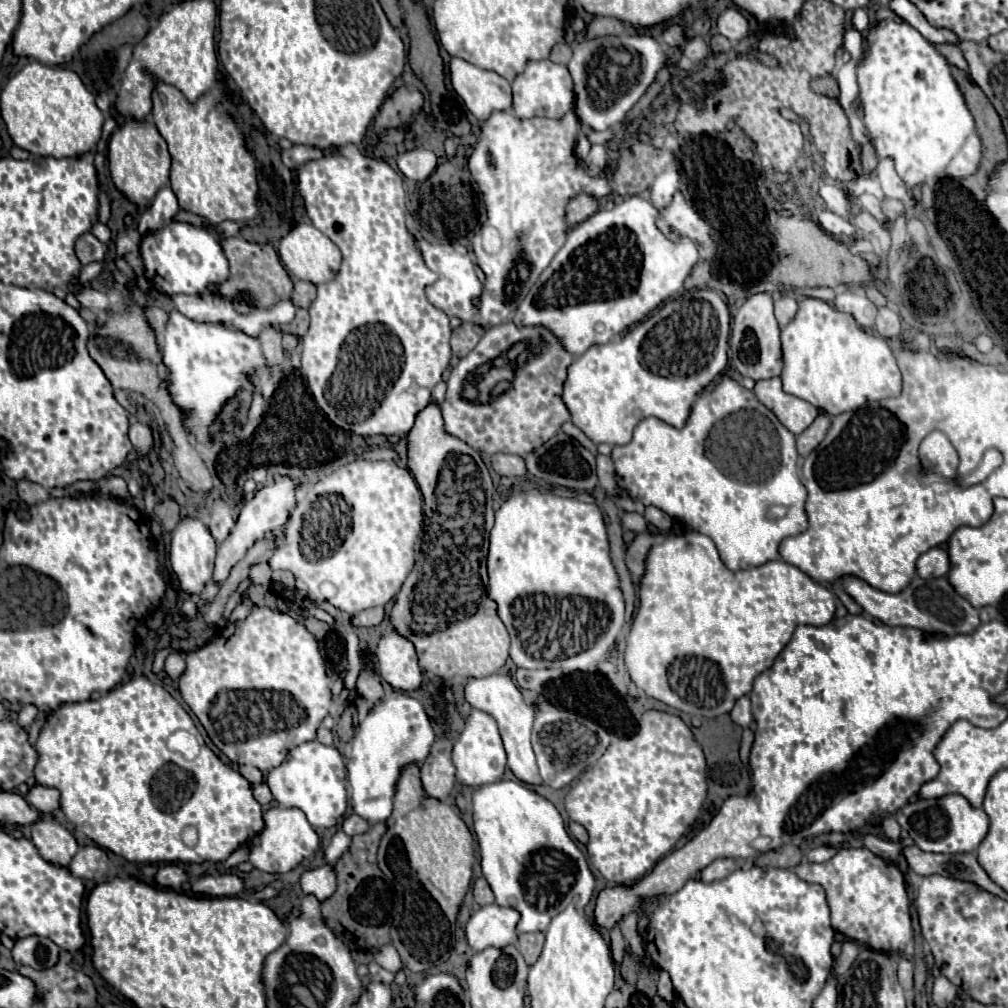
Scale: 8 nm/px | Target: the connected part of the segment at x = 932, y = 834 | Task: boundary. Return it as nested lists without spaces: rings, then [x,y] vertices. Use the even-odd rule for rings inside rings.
[[[947,794],[941,798],[915,798],[899,814],[895,814],[899,826],[909,832],[913,842],[925,852],[973,852],[989,830],[989,816],[983,808],[973,808],[961,794]]]

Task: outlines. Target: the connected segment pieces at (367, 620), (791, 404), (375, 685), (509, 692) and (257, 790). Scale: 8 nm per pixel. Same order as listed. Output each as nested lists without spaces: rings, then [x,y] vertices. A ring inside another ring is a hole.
[[[375,606],[375,608],[369,608],[369,610],[359,612],[353,618],[353,624],[357,624],[357,626],[373,626],[373,624],[381,624],[383,618],[385,618],[383,606]]]
[[[769,378],[769,380],[757,382],[753,394],[795,436],[805,432],[813,424],[813,420],[819,416],[819,410],[815,410],[815,406],[811,406],[809,402],[803,402],[801,398],[785,394],[781,390],[779,378]]]
[[[367,674],[359,676],[357,692],[363,698],[367,698],[371,704],[375,704],[375,702],[379,702],[379,698],[383,698],[383,686],[381,686],[381,682],[373,674],[371,676],[367,676]]]
[[[495,672],[491,676],[483,676],[483,678],[467,678],[465,700],[473,708],[483,710],[497,720],[499,732],[501,732],[501,738],[505,744],[505,752],[507,752],[507,766],[511,768],[511,772],[527,784],[541,784],[539,770],[535,764],[535,754],[531,748],[531,726],[533,726],[535,710],[533,710],[533,706],[529,706],[525,702],[515,680],[509,674],[501,674],[501,672]]]
[[[265,782],[253,786],[253,796],[255,796],[255,800],[257,800],[261,806],[267,806],[267,804],[273,800],[271,790],[269,790],[269,786],[267,786]]]

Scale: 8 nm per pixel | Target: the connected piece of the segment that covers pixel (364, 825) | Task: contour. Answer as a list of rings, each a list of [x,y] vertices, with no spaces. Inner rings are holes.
[[[351,814],[351,816],[347,816],[347,818],[343,820],[341,828],[343,828],[343,832],[347,832],[349,836],[357,836],[357,834],[365,834],[365,832],[369,832],[371,824],[369,824],[367,820],[363,820],[361,816]]]

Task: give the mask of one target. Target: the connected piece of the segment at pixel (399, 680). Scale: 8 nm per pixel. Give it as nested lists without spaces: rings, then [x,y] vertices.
[[[389,628],[385,636],[379,638],[377,644],[377,652],[375,652],[381,676],[385,678],[385,682],[395,688],[395,690],[415,690],[421,686],[421,668],[419,668],[419,660],[415,654],[415,646],[411,640],[407,640],[405,636],[401,636],[395,628]]]

